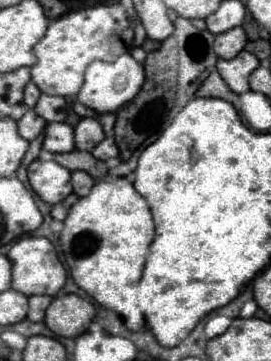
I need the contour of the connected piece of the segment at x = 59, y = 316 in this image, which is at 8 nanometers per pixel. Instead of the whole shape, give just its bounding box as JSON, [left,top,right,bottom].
[46,293,94,337]

